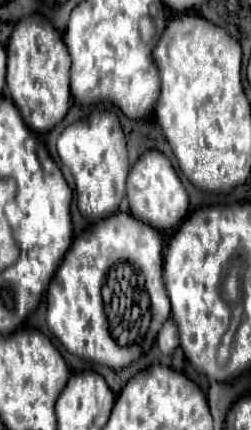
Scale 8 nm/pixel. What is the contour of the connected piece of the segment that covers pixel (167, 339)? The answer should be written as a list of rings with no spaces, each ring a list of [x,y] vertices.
[[[172,317],[162,325],[162,331],[158,333],[158,347],[164,355],[170,355],[178,347],[178,327],[174,327]]]

